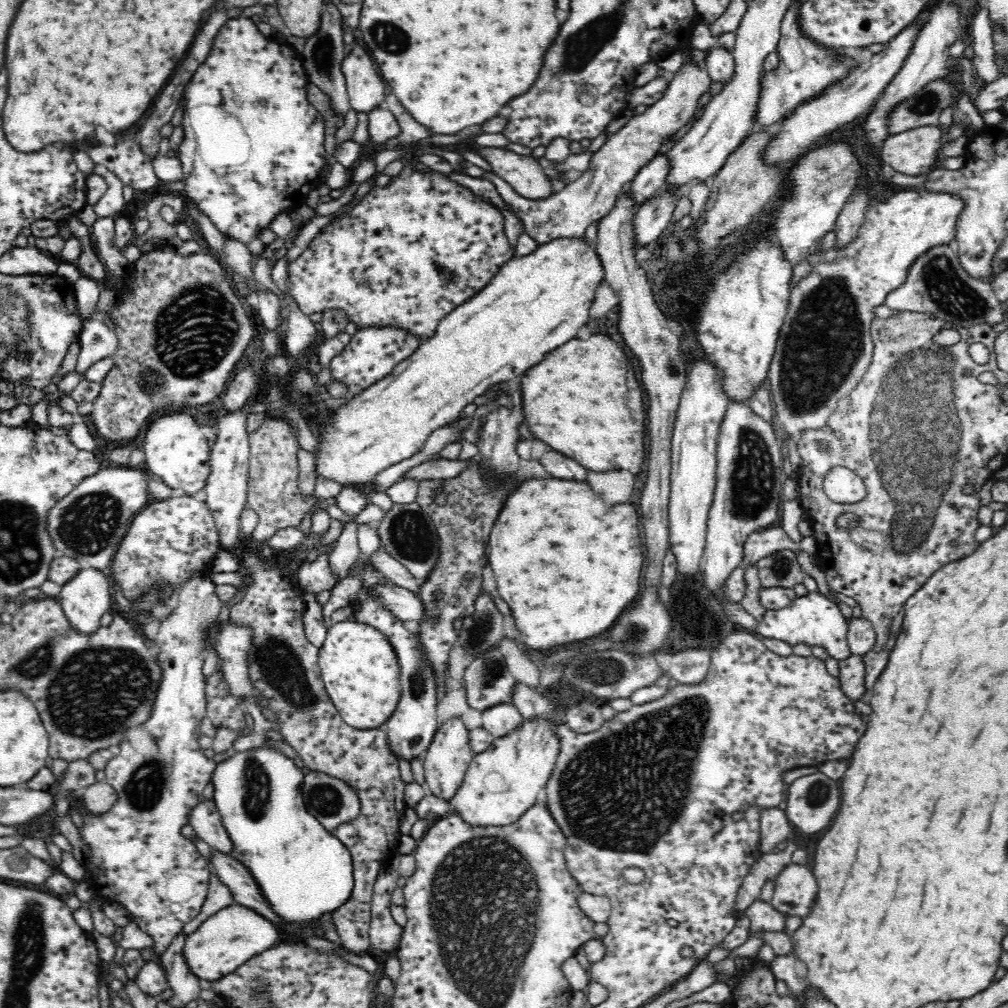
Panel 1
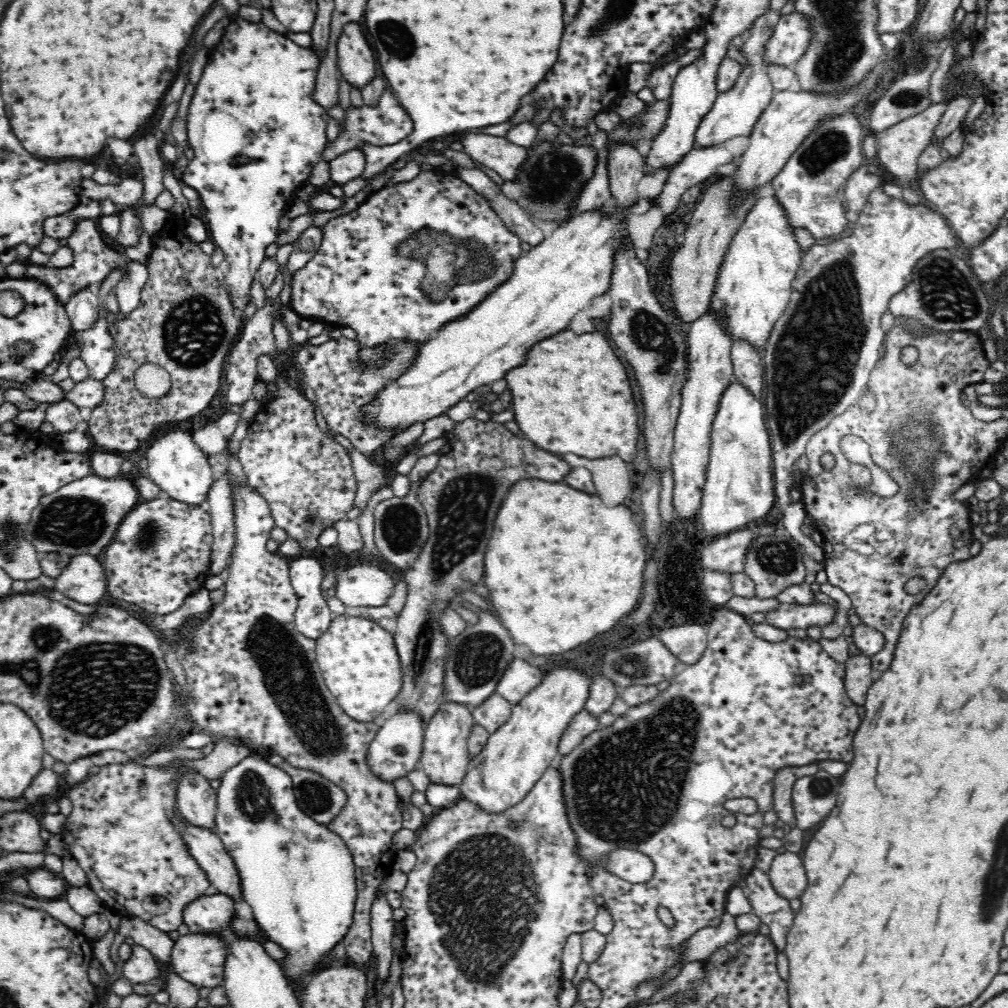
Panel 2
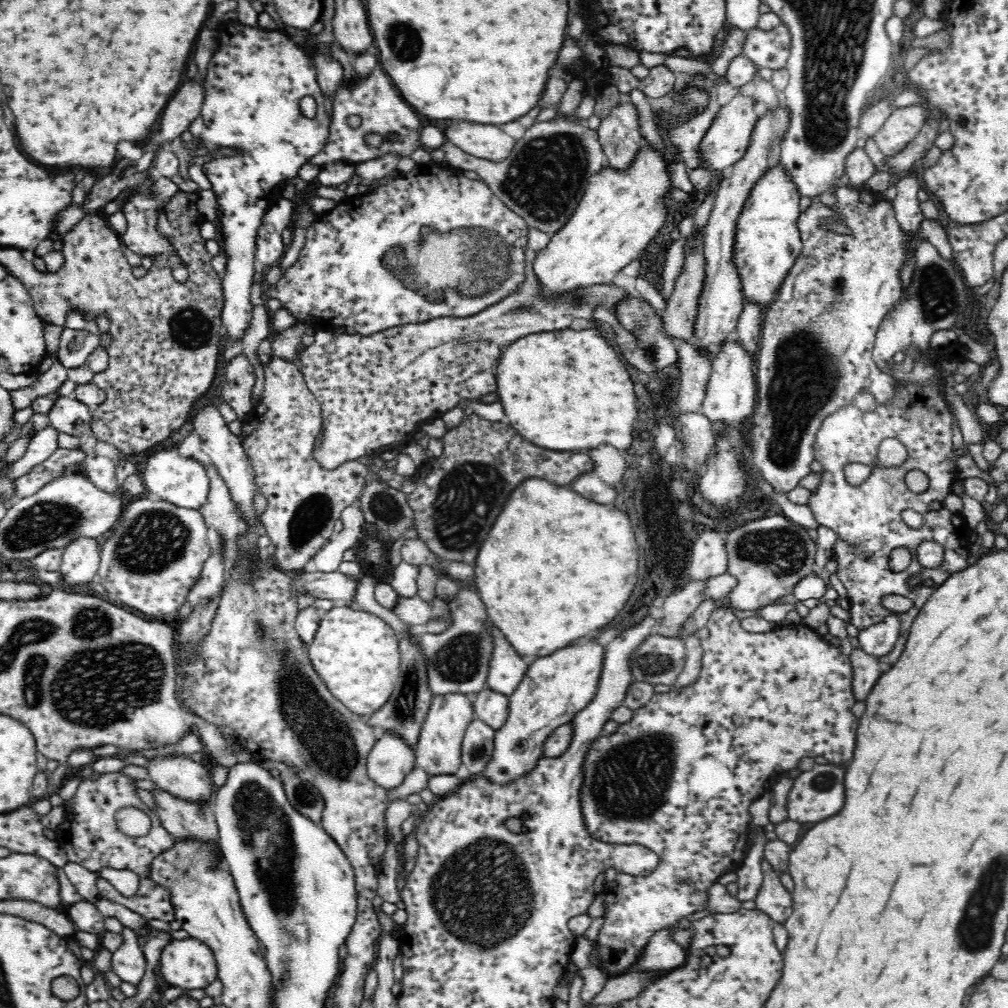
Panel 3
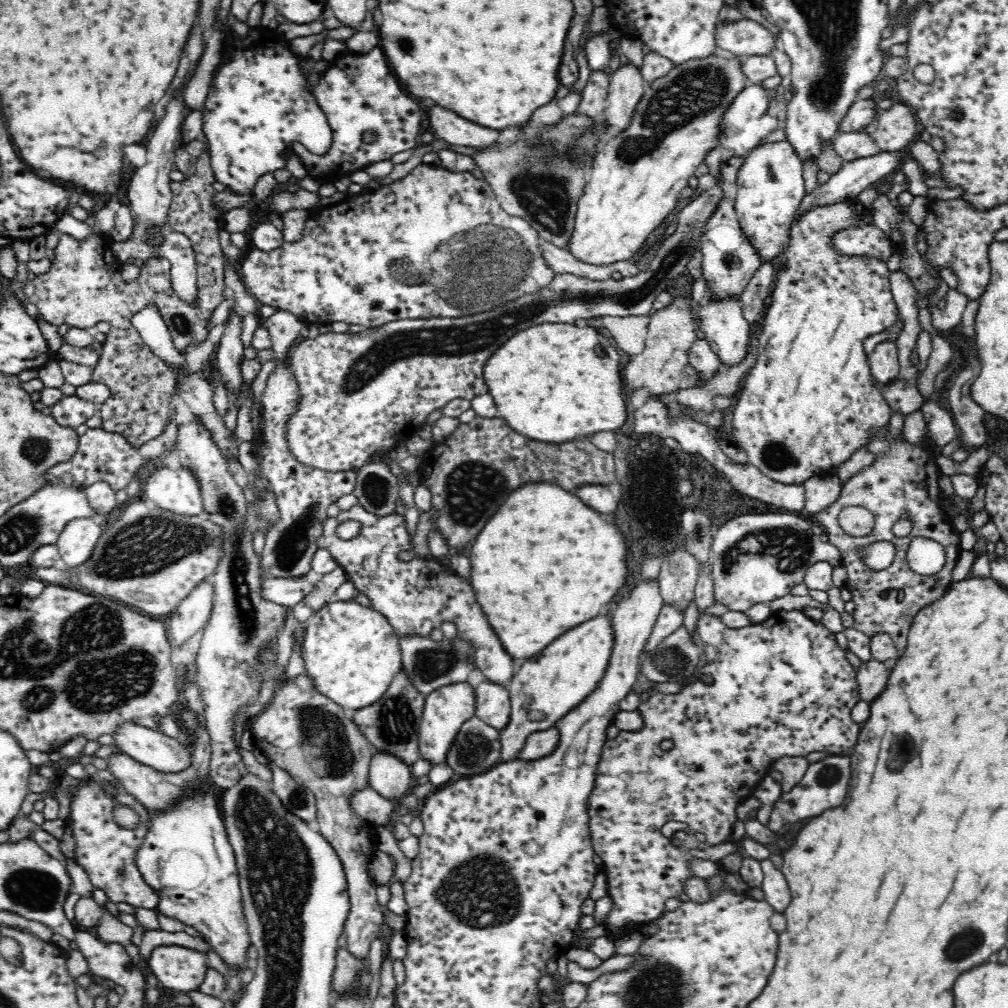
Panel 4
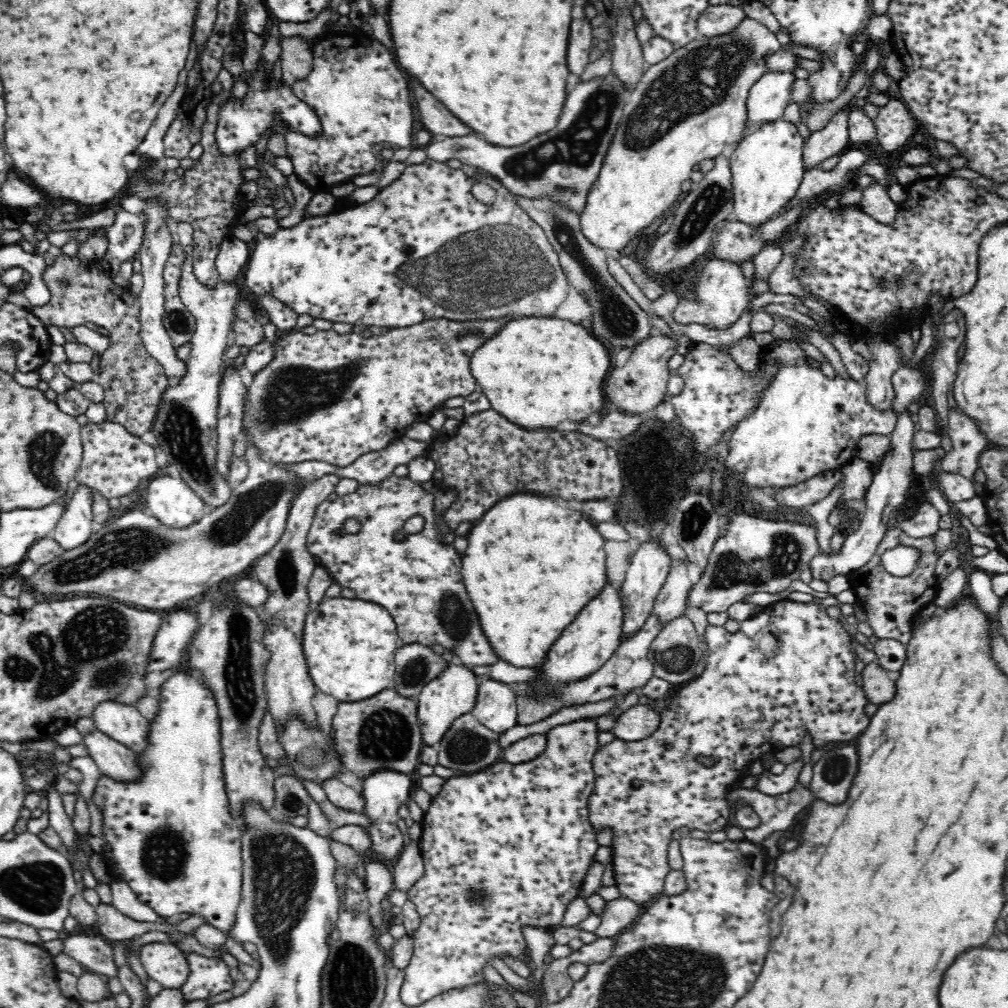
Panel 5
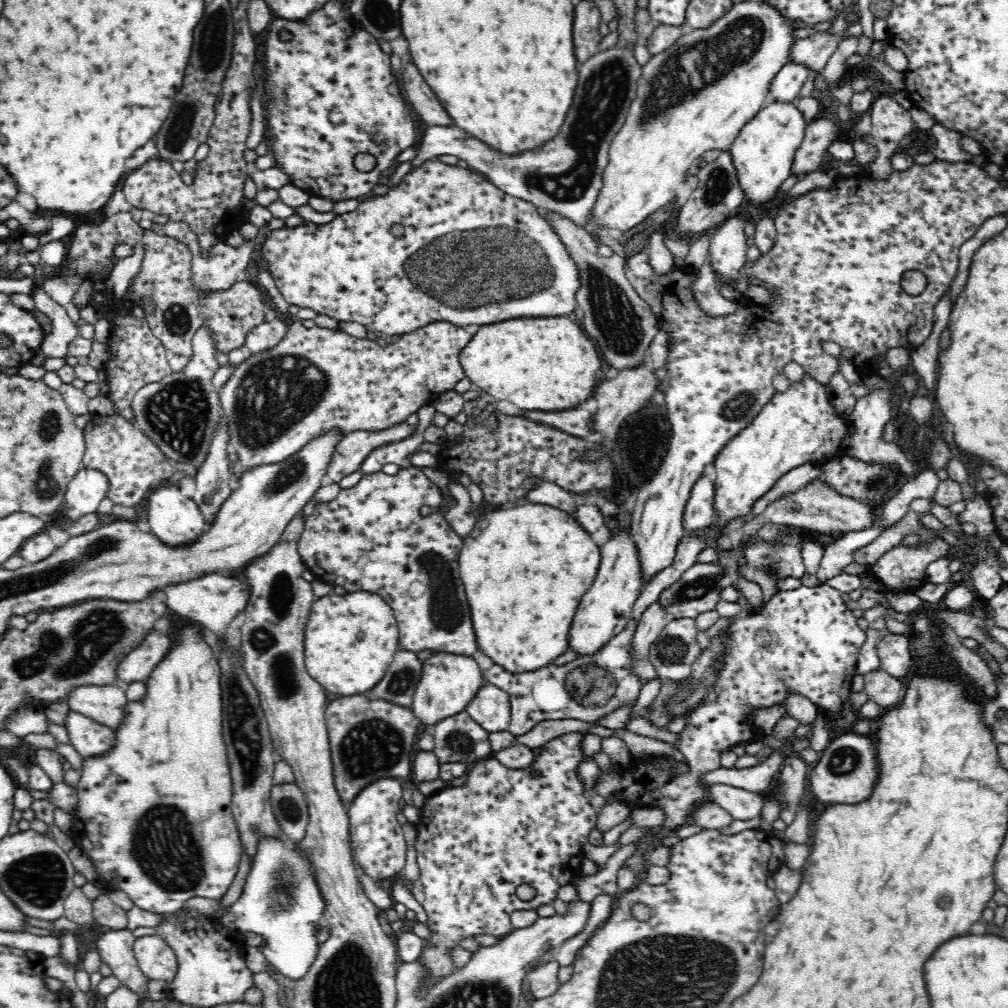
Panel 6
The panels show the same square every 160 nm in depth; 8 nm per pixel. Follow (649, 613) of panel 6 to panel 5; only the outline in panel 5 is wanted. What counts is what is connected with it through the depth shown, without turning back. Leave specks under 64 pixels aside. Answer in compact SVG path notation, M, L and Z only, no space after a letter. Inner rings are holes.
M683 560L670 561L667 577L654 601L653 614L666 624L684 616L689 606L687 598L693 584L688 577L687 566L688 562Z

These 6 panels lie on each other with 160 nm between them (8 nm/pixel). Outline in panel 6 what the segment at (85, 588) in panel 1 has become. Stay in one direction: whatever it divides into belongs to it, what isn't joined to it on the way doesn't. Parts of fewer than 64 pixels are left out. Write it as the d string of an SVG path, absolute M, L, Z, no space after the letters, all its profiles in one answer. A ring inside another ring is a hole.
M80 469L68 483L61 507L61 512L66 510L68 524L83 517L84 514L97 512L98 504L107 497L106 492L106 475L94 469Z

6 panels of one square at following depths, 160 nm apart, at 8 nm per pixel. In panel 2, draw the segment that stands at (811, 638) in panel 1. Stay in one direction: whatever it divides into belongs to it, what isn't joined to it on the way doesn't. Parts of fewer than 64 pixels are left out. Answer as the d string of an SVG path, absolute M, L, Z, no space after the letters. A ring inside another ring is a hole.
M818 591L810 604L781 604L764 613L764 623L788 631L800 628L825 627L836 616L836 606L830 604L830 598Z

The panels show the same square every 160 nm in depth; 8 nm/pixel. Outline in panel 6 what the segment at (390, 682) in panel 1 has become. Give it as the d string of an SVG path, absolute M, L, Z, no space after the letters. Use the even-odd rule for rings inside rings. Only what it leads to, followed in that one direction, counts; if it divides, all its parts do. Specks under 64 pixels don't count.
M358 591L343 594L328 594L323 597L316 598L312 605L308 620L305 626L305 665L309 675L322 685L325 690L333 692L334 694L340 694L341 697L349 697L354 695L364 695L372 690L380 680L382 676L386 674L389 669L392 660L394 660L395 654L401 649L399 641L399 628L397 620L394 618L394 613L390 608L390 605L378 594Z

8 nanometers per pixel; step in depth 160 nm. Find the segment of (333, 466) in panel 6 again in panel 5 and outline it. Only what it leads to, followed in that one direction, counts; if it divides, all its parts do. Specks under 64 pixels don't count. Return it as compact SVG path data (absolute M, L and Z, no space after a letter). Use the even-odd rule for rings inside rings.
M329 473L315 480L301 479L296 482L296 494L290 502L285 530L280 540L252 565L257 580L269 590L269 599L259 610L262 611L262 618L270 620L267 624L271 631L263 636L263 643L271 652L266 669L265 690L267 708L277 724L284 724L290 714L299 714L306 724L316 724L316 712L312 706L316 686L308 674L302 648L305 618L310 610L307 586L314 569L318 567L316 559L308 550L307 534L318 506L328 501L328 496L335 492L340 479L338 475Z

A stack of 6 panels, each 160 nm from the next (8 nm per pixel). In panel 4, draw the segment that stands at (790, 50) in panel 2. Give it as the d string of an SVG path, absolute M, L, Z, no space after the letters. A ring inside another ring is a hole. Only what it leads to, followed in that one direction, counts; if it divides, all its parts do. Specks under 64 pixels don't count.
M743 18L727 24L718 22L715 29L717 46L739 58L760 55L773 58L778 48L778 34L754 20Z

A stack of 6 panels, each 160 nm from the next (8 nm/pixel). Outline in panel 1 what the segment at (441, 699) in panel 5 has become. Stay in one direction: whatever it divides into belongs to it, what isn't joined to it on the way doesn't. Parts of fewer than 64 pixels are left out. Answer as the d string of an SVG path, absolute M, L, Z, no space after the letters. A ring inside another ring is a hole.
M450 717L442 722L422 755L425 780L430 794L450 803L460 789L475 754L469 745L468 729L460 717Z

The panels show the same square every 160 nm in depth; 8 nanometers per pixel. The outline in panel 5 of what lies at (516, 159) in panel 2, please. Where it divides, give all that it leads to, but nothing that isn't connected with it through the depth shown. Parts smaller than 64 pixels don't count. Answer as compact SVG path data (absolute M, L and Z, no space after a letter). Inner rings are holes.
M418 86L414 90L416 110L420 112L422 124L425 130L433 136L468 136L472 134L450 110L446 110L428 90Z

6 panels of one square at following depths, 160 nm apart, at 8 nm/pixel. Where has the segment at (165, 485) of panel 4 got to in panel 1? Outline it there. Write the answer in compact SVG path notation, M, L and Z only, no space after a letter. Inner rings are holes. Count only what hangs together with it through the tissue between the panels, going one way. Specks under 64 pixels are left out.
M176 411L152 422L144 434L143 451L148 470L155 476L160 476L177 493L193 495L205 488L210 474L211 443L201 428L193 416L184 411Z

